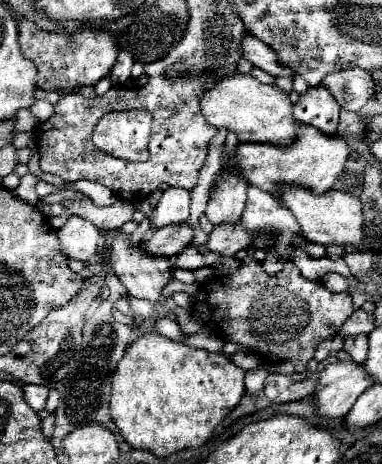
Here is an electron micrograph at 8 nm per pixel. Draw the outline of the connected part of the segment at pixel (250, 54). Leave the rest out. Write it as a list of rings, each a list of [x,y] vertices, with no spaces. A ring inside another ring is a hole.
[[[249,33],[243,35],[243,57],[273,77],[293,77],[291,69],[279,65],[275,51]]]

